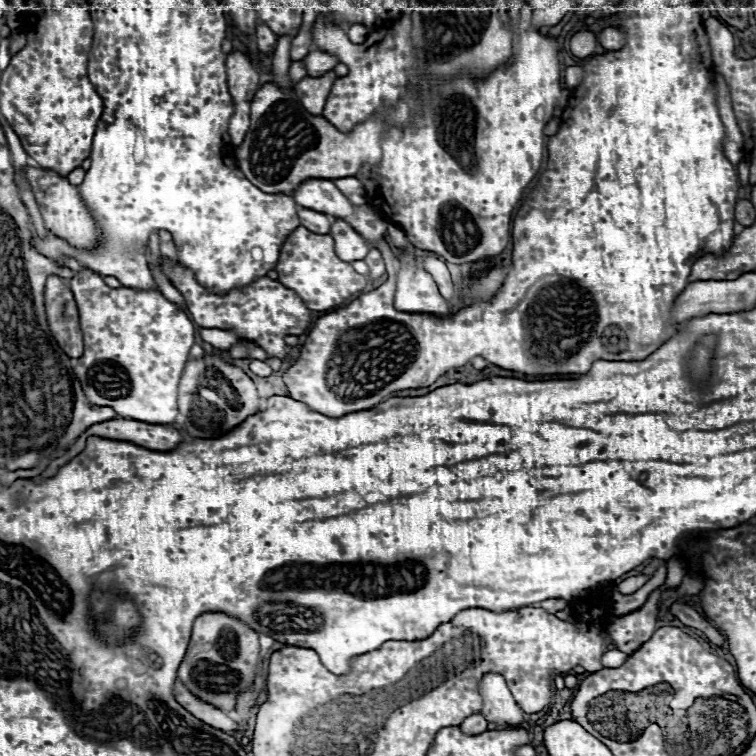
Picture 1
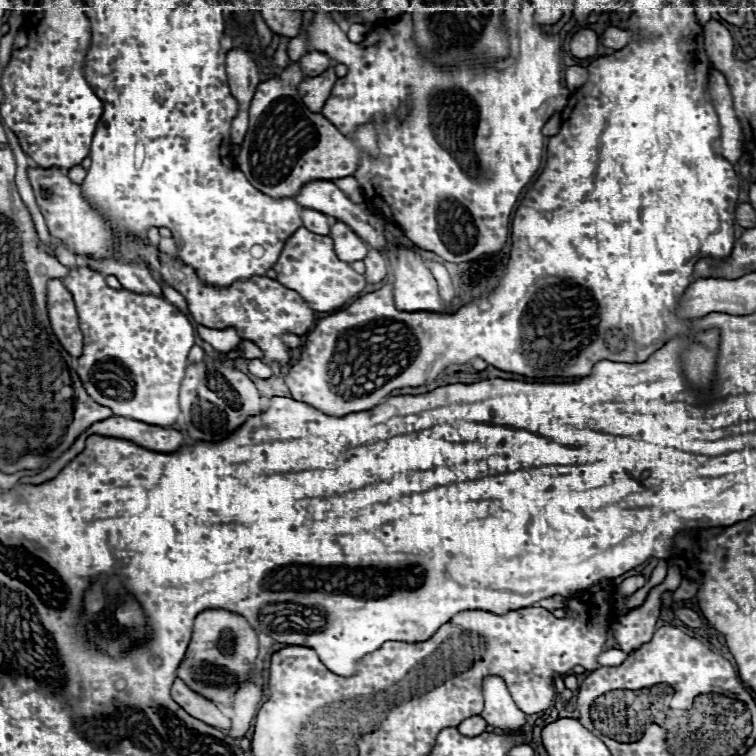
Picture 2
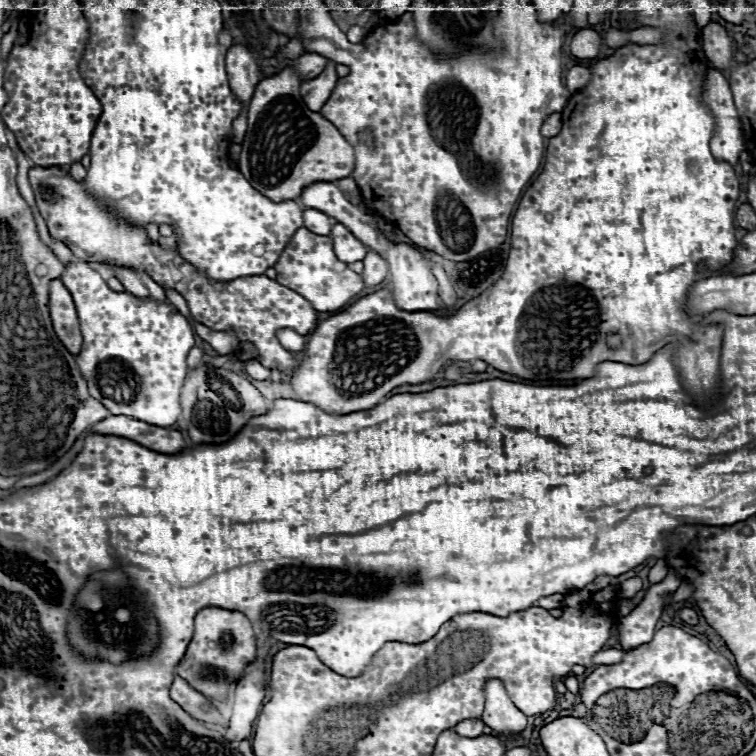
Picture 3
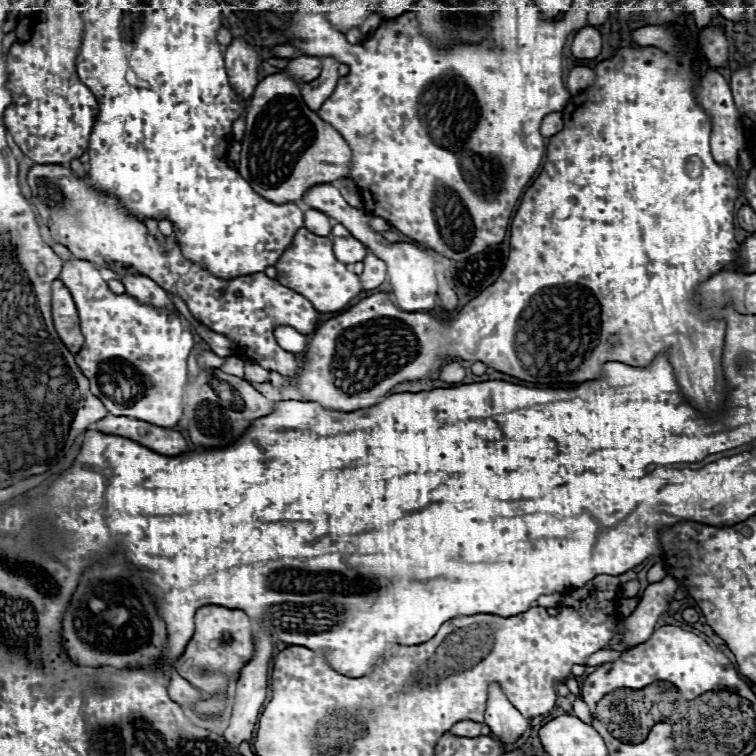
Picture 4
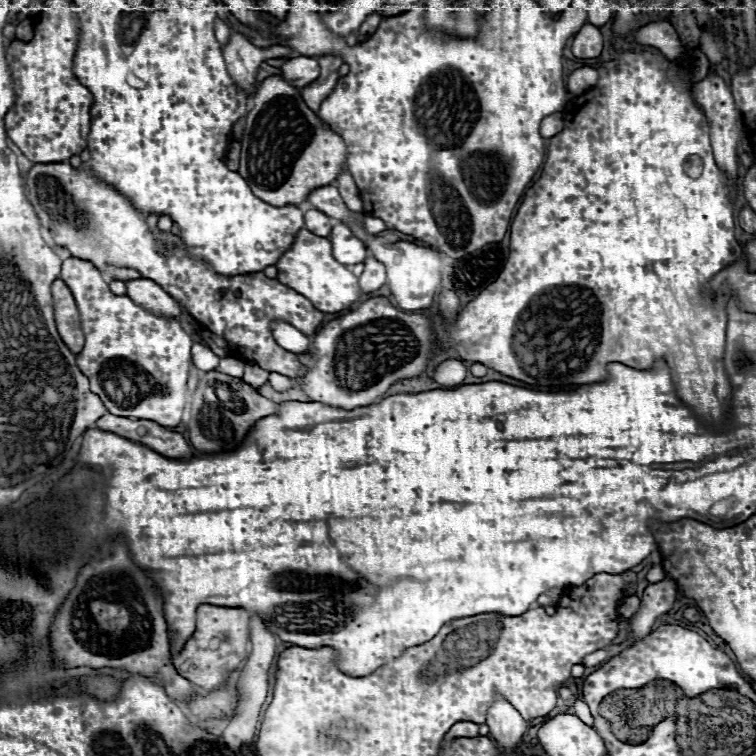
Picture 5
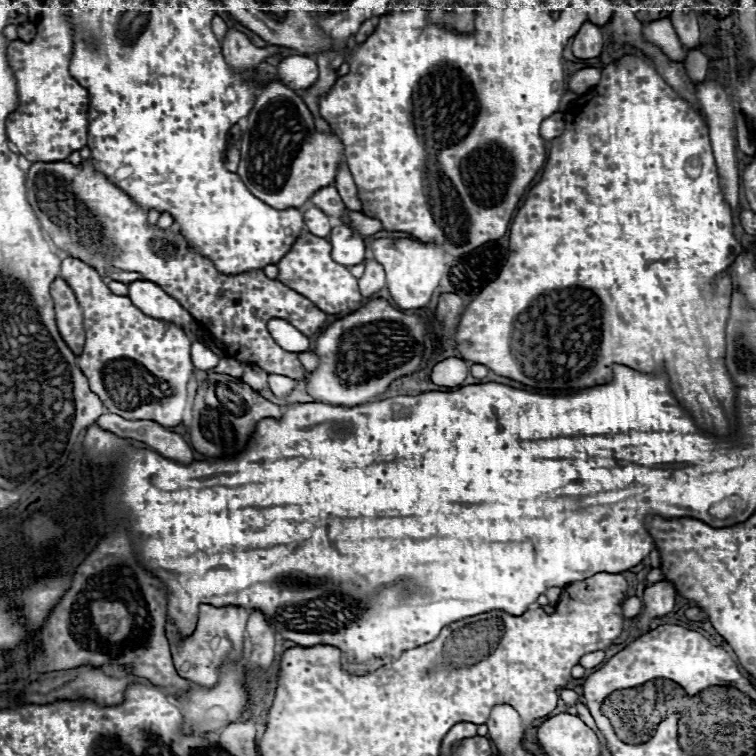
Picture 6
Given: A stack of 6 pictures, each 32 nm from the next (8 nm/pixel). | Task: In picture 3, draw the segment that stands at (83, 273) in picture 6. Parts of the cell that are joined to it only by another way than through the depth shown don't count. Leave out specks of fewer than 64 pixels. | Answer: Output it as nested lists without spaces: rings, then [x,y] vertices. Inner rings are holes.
[[[74,262],[66,266],[64,276],[60,278],[70,290],[76,302],[80,330],[84,334],[82,352],[76,356],[78,370],[88,382],[88,392],[92,398],[100,400],[112,414],[144,420],[154,426],[172,426],[176,424],[180,408],[180,388],[186,378],[186,356],[194,346],[194,332],[190,322],[168,302],[148,300],[132,296],[130,292],[114,292],[102,280],[102,276],[90,268],[86,262]]]

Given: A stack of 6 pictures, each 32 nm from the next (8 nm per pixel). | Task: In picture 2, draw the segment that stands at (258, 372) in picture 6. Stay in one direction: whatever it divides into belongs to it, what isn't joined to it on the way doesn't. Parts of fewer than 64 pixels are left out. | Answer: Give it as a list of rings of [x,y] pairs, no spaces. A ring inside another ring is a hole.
[[[250,362],[248,364],[248,370],[256,378],[270,378],[272,376],[272,368],[268,364],[264,364],[264,362]]]

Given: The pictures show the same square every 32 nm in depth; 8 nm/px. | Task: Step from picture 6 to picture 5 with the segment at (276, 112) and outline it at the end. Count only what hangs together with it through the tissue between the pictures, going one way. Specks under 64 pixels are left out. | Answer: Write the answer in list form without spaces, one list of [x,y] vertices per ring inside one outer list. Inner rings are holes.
[[[270,76],[258,84],[254,106],[246,116],[238,168],[238,174],[258,198],[272,206],[300,204],[314,188],[332,184],[346,170],[346,160],[348,148],[344,140],[330,126],[324,128],[292,82],[284,80],[284,76]]]

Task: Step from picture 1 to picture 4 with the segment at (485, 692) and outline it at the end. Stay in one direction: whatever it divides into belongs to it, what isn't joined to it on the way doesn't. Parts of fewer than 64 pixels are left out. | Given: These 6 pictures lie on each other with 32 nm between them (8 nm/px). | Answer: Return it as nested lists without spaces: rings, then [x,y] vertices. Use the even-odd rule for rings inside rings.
[[[490,684],[488,704],[484,712],[484,724],[490,726],[492,736],[504,744],[516,742],[528,728],[528,720],[512,706],[498,684]]]

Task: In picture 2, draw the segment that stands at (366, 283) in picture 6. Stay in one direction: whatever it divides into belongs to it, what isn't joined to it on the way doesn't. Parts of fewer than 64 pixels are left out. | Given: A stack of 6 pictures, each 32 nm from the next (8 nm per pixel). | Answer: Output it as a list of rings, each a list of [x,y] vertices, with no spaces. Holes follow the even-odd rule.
[[[370,250],[368,256],[364,258],[364,264],[366,264],[366,280],[370,284],[376,284],[386,276],[386,262],[378,250]]]

